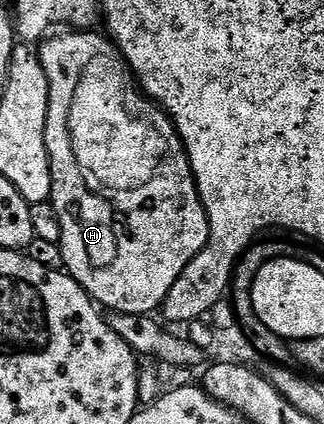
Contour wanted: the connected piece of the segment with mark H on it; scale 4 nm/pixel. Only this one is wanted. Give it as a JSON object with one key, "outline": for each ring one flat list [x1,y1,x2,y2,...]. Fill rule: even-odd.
{"outline":[[63,31,58,35,48,36,38,46,39,58,45,67,45,75,49,79,49,111,45,123,45,147,51,160,50,203,56,211,62,229,58,242,63,249,63,264,66,272,70,273,92,301,98,303,104,310,116,313,154,314,169,295,173,283,177,283,181,271,185,271,185,267,189,267,191,260,203,250,205,244,203,200,199,197,199,188,195,186,195,170,191,167,191,160,187,158,187,148,175,130,175,124,158,104,143,92,139,82,135,80,134,73,131,72,131,66,128,65,114,40,102,32,101,34,95,32]]}

